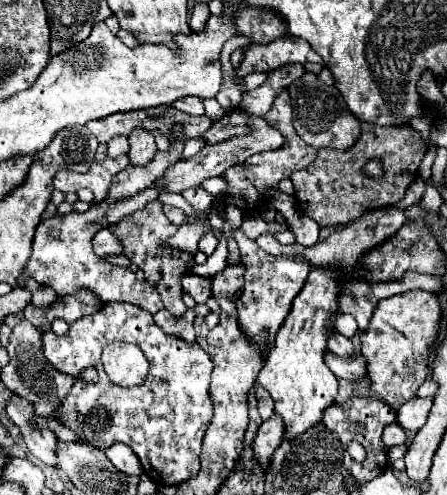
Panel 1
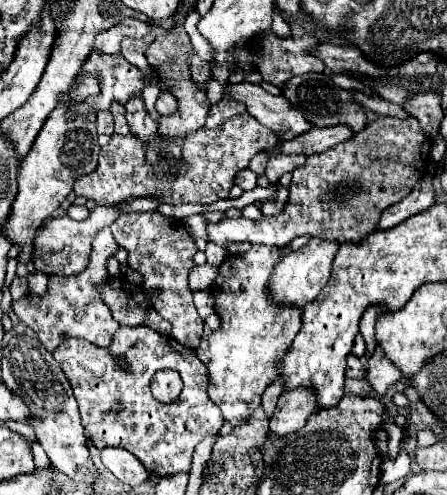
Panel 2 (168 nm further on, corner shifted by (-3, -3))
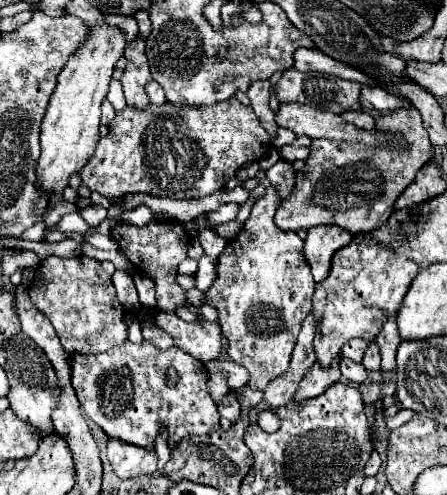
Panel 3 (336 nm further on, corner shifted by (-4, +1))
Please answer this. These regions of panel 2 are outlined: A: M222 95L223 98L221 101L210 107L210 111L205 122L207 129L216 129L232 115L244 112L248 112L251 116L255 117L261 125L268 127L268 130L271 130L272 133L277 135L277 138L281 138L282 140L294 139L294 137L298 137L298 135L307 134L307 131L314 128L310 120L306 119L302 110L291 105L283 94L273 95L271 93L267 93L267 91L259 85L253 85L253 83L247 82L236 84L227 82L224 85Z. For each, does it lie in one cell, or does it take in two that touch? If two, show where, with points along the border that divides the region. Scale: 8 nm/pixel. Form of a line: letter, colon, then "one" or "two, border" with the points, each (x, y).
A: two, border (223, 96), (228, 95), (238, 99), (246, 106), (247, 111)

